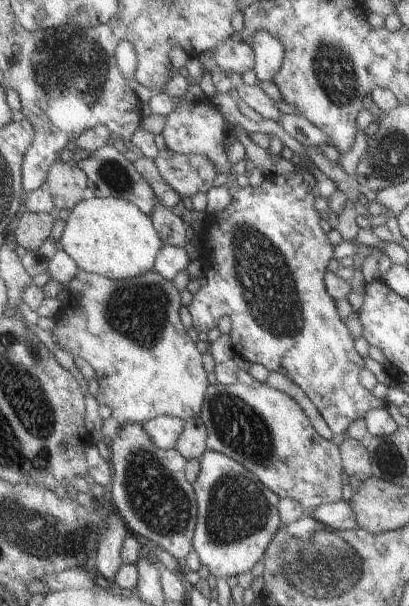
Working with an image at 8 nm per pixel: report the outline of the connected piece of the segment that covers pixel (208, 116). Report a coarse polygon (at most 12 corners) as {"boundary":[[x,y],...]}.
{"boundary":[[210,99],[177,104],[161,129],[165,149],[239,170],[224,153],[224,126]]}

